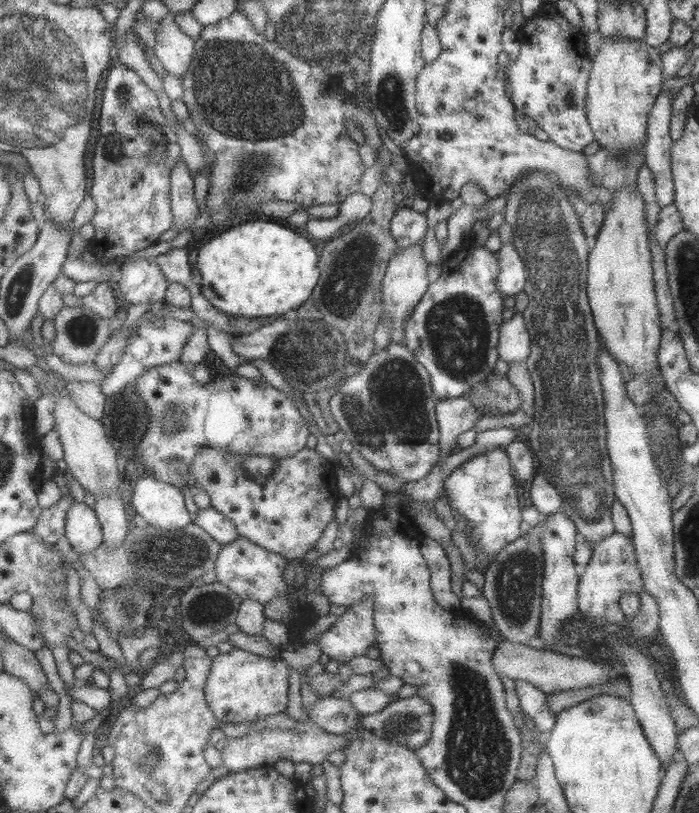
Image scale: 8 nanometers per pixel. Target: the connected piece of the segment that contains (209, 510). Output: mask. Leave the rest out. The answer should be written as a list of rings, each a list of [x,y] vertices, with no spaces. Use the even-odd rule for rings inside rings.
[[[213,506],[198,509],[195,523],[223,544],[233,543],[242,536],[236,524]]]

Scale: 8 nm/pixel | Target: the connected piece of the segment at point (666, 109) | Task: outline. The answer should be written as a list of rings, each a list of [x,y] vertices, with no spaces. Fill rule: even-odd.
[[[661,89],[649,111],[642,148],[644,163],[653,176],[653,188],[659,208],[671,204],[674,199],[670,154],[672,139],[669,130],[671,101],[675,94],[666,91],[669,90]]]

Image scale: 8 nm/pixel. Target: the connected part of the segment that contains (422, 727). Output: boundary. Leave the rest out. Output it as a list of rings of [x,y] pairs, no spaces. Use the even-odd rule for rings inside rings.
[[[419,694],[412,697],[391,701],[385,710],[377,714],[363,715],[358,729],[369,729],[379,738],[383,738],[393,744],[405,745],[413,750],[425,746],[431,740],[435,724],[435,707],[431,701]]]

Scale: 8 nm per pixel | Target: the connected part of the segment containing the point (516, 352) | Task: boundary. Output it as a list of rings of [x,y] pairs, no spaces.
[[[516,312],[502,325],[500,331],[500,358],[511,363],[523,363],[529,359],[532,349],[530,330],[527,329],[524,313]]]

